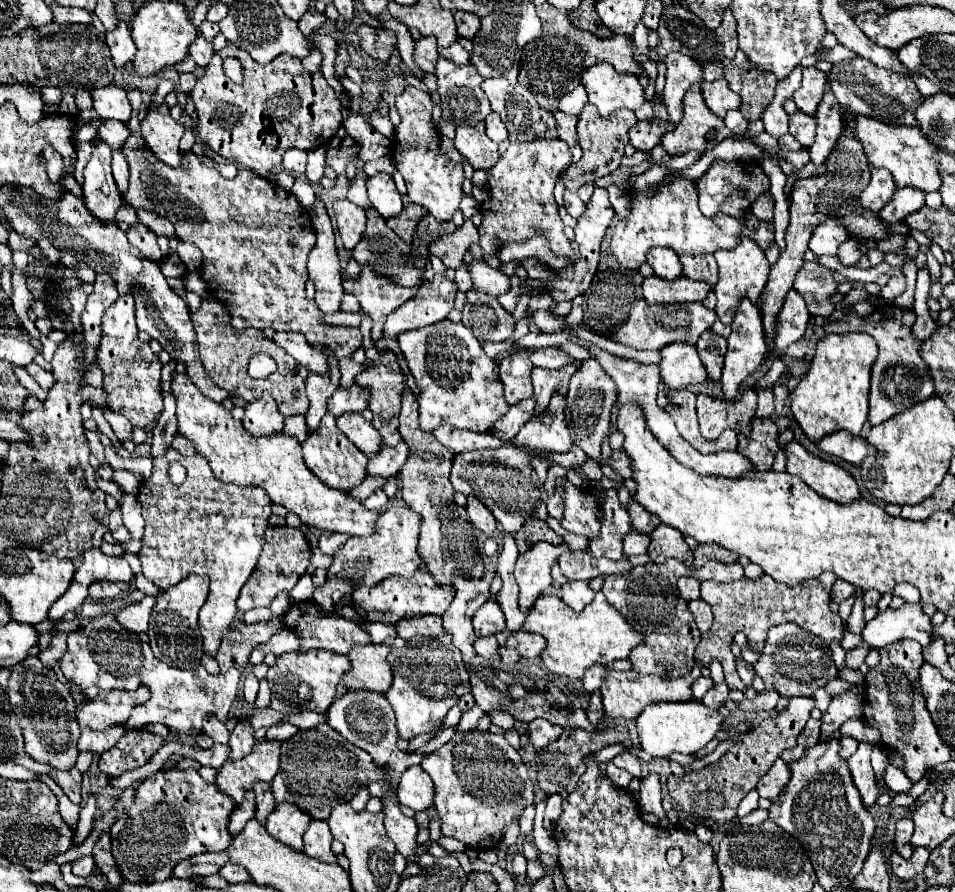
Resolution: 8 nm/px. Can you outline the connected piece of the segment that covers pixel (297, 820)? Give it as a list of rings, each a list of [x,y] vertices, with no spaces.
[[[278,803],[268,815],[264,827],[280,843],[302,851],[302,835],[310,821],[310,815],[304,815],[304,811],[300,811],[294,803]]]

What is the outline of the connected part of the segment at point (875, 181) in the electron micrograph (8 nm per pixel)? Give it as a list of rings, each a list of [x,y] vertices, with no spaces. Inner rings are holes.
[[[870,167],[870,173],[872,173],[872,179],[860,195],[860,205],[864,209],[870,209],[870,211],[878,213],[892,199],[894,191],[896,191],[896,183],[894,183],[888,169]]]

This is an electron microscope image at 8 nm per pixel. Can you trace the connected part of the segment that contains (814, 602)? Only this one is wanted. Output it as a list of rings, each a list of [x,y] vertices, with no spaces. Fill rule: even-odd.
[[[824,571],[824,575],[816,579],[808,579],[796,587],[782,585],[774,581],[768,575],[762,575],[760,579],[740,579],[734,583],[718,585],[716,581],[702,581],[702,599],[712,605],[714,613],[714,623],[708,633],[702,633],[702,639],[696,647],[696,661],[702,663],[702,667],[708,667],[712,659],[718,659],[724,667],[726,675],[726,685],[730,689],[744,691],[746,685],[740,681],[736,673],[736,659],[730,651],[732,639],[738,631],[744,631],[748,637],[748,647],[756,653],[762,653],[764,643],[766,643],[766,633],[770,627],[780,625],[780,623],[796,623],[802,629],[806,629],[812,635],[822,637],[826,643],[832,639],[842,639],[842,621],[840,615],[832,613],[828,603],[830,603],[830,589],[836,581],[836,575],[830,571]]]

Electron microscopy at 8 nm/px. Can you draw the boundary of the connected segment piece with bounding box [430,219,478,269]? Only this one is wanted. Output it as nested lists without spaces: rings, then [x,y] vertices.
[[[468,219],[460,229],[456,229],[450,235],[444,235],[430,243],[430,253],[440,257],[442,263],[450,269],[460,269],[462,267],[462,257],[468,251],[472,243],[478,241],[478,229],[476,225]]]

